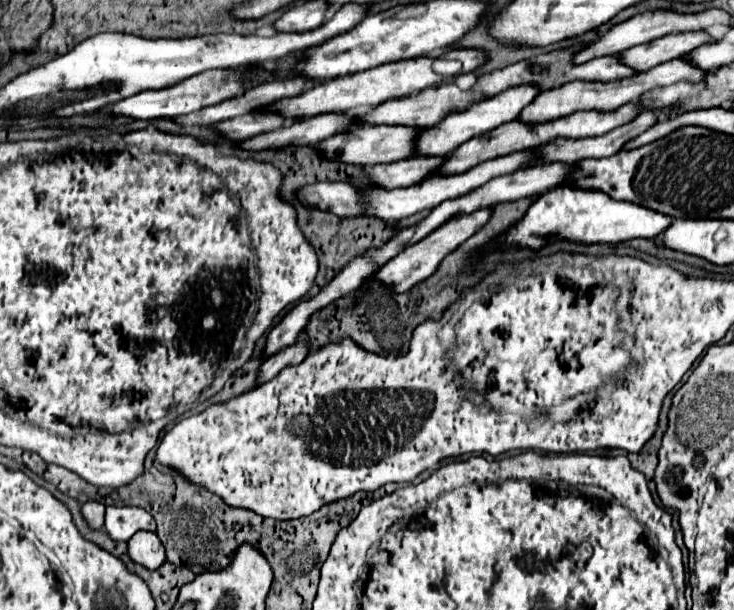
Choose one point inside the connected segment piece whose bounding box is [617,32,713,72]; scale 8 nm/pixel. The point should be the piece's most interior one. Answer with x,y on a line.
645,56

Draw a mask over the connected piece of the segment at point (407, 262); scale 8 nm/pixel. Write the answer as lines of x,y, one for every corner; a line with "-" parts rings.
483,208
483,210
477,210
473,214
461,214
453,220
449,220
447,224
443,224
441,228
437,228
435,232
431,232
429,236
425,236
423,240
419,240
417,244
411,244
409,248
405,248
403,252
399,252
393,260
389,260
375,276
375,282
381,284
381,286
389,286
393,288
393,292
407,292
409,288
417,286
421,280
427,280
435,270
437,270
437,264
449,254
453,252
461,242
465,242
467,238
471,238
481,226
485,226
491,218
491,208

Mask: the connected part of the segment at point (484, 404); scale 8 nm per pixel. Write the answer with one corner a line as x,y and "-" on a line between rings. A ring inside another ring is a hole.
627,256
627,266
627,274
619,274
619,284
615,285
622,288
627,284
630,287
628,311
634,326
632,336
641,351
634,356
633,362
629,352
617,348
623,338
623,334
617,332
615,314
615,300
619,290
615,286
603,288
601,272
591,274
589,270
567,268
553,274
531,274
523,264
517,266
517,270
515,266
505,264
483,280
483,290
489,290
489,282
505,282
505,292
493,296
485,304
475,302
465,312
463,320
455,324
457,340
449,352
437,338
437,332
445,326
443,320
427,320
417,326
409,354
405,356
377,356
361,350
351,340
329,344
317,354
305,358
299,366
285,368
275,380
263,384
261,388
235,396
225,404
213,404
205,412
177,422
163,436
155,460
165,468
173,468
189,484
207,488
207,492
213,492
231,508
253,510
259,516
273,520
293,520
309,516
323,504
349,498
359,490
377,490
387,482
411,482
423,470
439,468
439,460
469,452
489,452
493,456
511,450
543,450
567,454
597,448
621,448
627,452
639,452
657,428
657,414
661,406
653,410
653,416
591,416
593,412
599,412
601,404
607,404
601,398
595,398
595,404
583,418
575,414
565,424
533,424
533,420
539,418
535,416
535,410
541,412
543,406
557,406
567,396
575,396
581,390
591,390
591,394
595,394
599,388
603,388
605,378
617,380
617,376
623,374
629,364
631,366
625,378
619,378
619,386
611,392
611,396
627,396
637,382
657,380
657,366
663,366
661,340
657,340
657,318
663,318
663,302
657,306
655,300
653,308
659,308
655,314
643,314
645,306
641,306
641,300
665,296
665,266
651,266
632,256
-
385,370
387,404
415,404
411,400
419,400
421,416
425,416
425,424
421,424
421,428
413,428
413,432
393,432
393,424
389,424
389,432
385,432
-
461,372
469,382
473,382
473,396
467,394
465,384
469,382
-
485,396
499,396
499,408
491,406

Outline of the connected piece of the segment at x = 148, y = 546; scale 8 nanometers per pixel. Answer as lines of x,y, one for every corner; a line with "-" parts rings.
137,532
129,540
127,554
135,564
147,570
157,570
165,562
165,548
153,532

